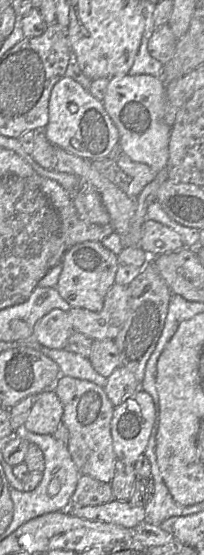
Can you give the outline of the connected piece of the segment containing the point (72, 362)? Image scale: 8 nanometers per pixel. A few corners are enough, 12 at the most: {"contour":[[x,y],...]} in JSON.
{"contour":[[32,348],[52,359],[61,375],[104,388],[107,378],[88,358],[65,349]]}

